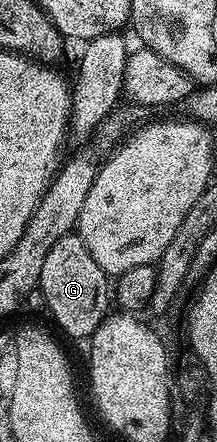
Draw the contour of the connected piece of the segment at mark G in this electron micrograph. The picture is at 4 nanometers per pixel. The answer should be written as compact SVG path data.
M77 234L60 238L60 242L48 250L48 258L44 258L44 270L40 270L38 287L42 288L47 299L48 316L70 336L93 336L112 308L111 277L100 270L100 266L96 266L96 258L88 254L88 246L84 246L81 236Z

